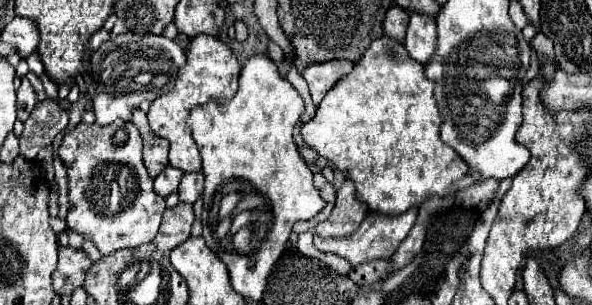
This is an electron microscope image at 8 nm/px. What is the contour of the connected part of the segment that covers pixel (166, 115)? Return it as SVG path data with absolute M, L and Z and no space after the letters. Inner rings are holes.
M206 34L192 38L186 58L188 58L188 62L180 70L174 88L166 96L160 96L158 100L154 100L150 104L148 122L156 136L166 138L170 142L170 166L174 166L182 172L198 172L202 168L202 160L200 160L198 148L192 140L192 132L186 124L186 116L190 114L192 108L206 104L206 102L226 104L238 90L240 64L228 44L224 44L222 40L218 40L214 36L206 36Z

